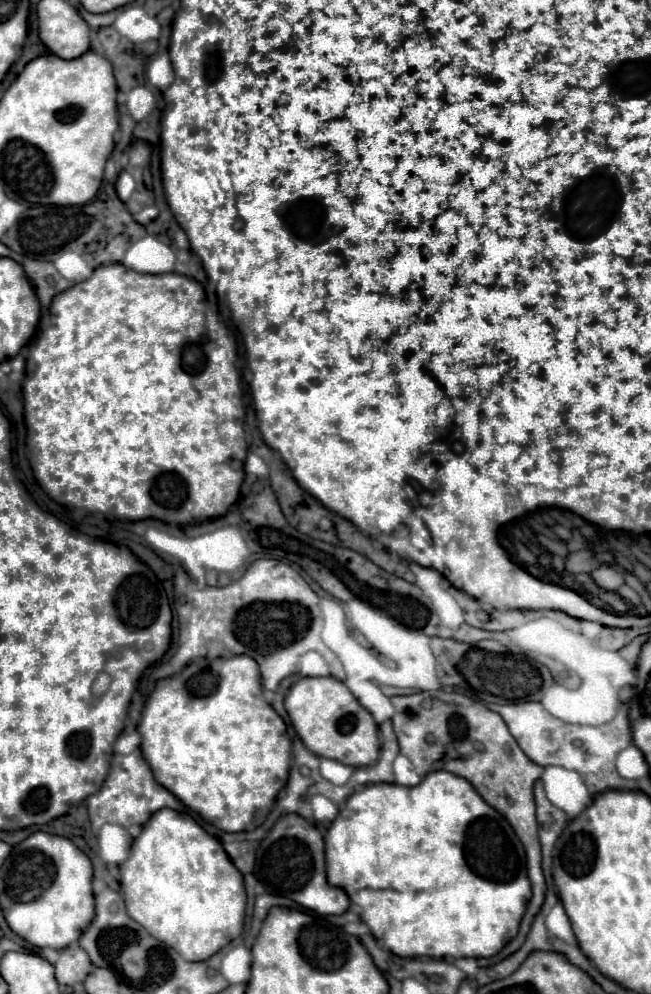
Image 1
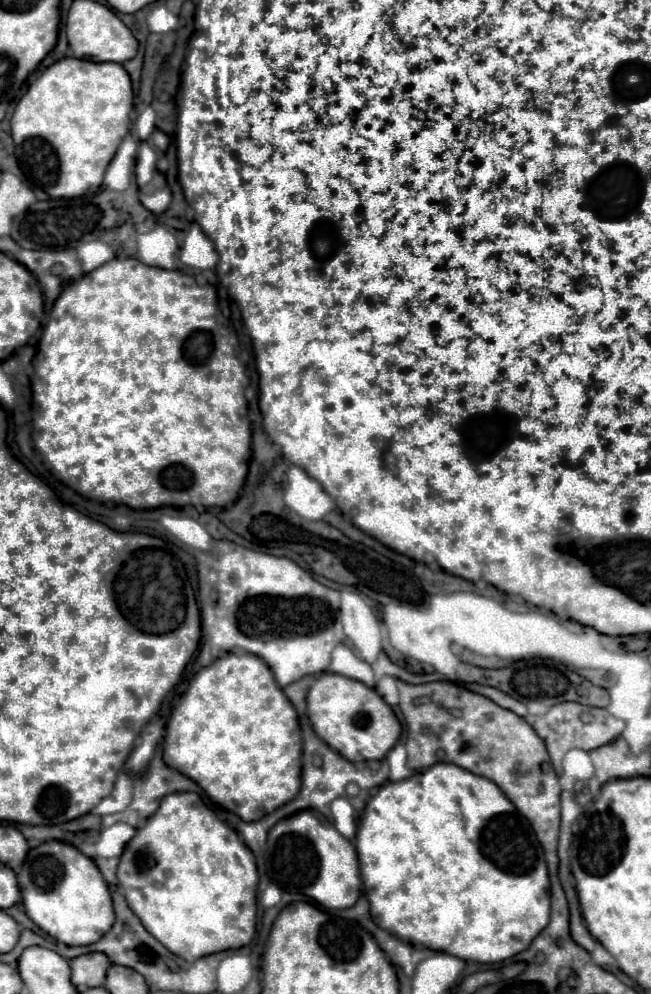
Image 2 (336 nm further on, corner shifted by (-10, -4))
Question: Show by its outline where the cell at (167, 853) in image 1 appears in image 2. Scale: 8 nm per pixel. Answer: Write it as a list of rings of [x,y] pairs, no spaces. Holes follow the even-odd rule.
[[[172,793],[162,799],[160,809],[126,845],[118,865],[120,891],[146,931],[188,963],[218,951],[240,949],[246,947],[256,933],[258,871],[254,855],[250,851],[248,859],[248,851],[250,849],[240,841],[236,831],[230,829],[196,793]]]

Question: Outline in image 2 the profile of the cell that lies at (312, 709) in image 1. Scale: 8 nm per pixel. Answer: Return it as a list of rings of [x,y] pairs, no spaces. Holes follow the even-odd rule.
[[[322,673],[308,691],[308,719],[320,739],[352,763],[382,761],[400,737],[400,723],[384,699],[360,681]]]

